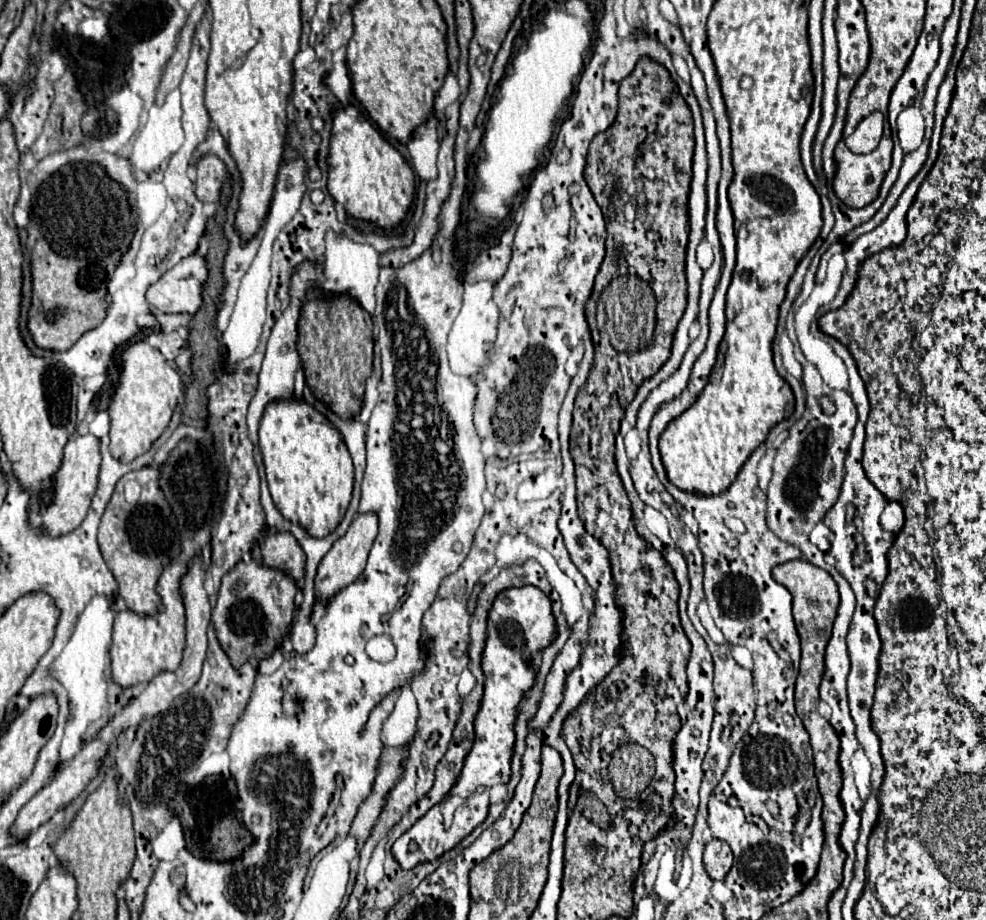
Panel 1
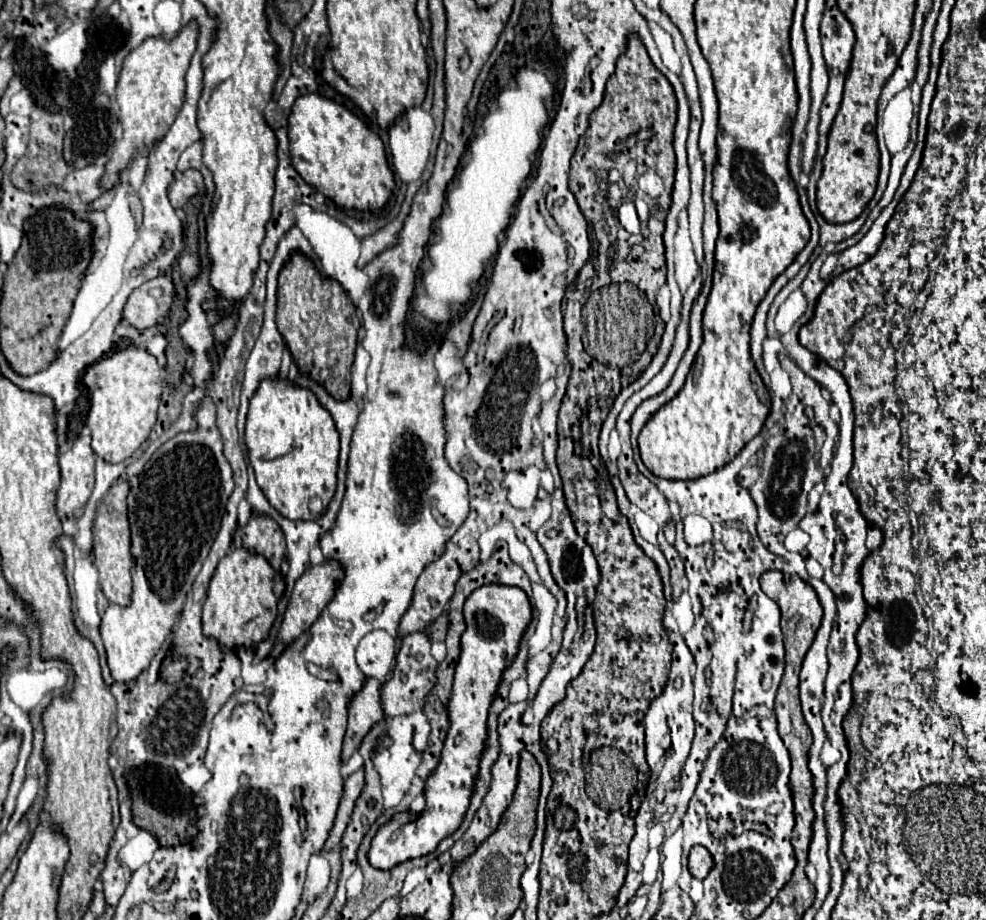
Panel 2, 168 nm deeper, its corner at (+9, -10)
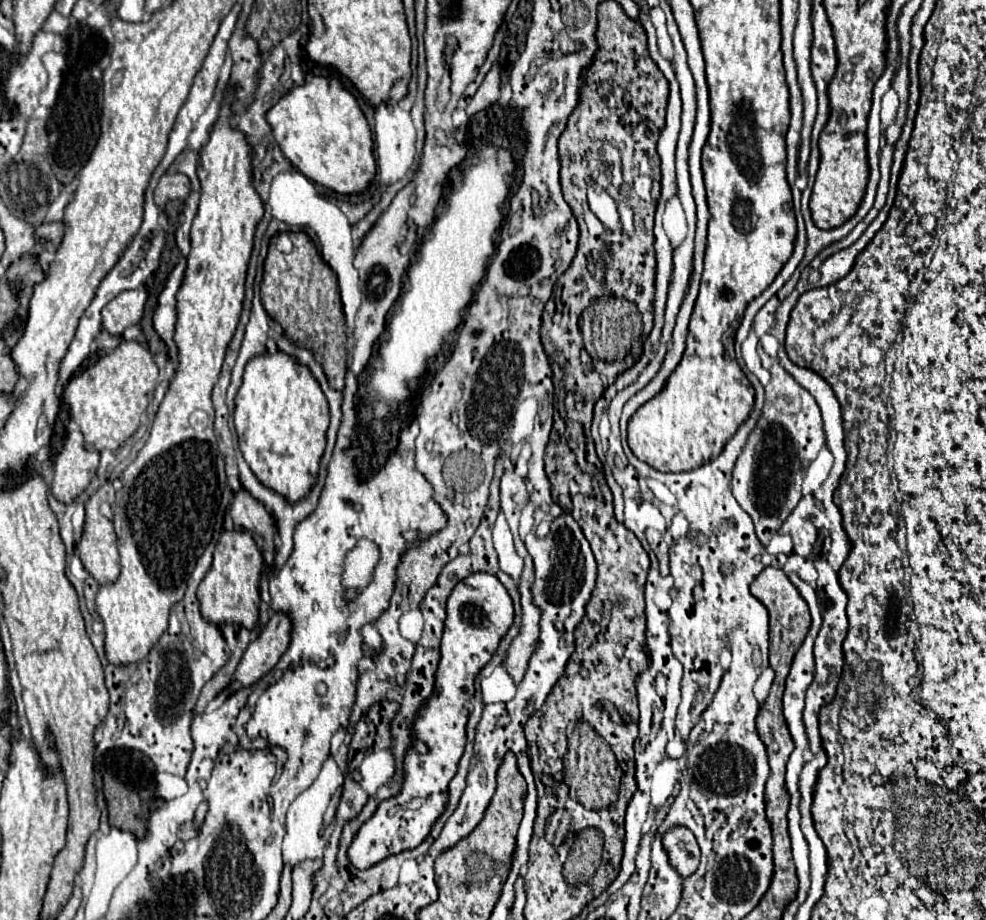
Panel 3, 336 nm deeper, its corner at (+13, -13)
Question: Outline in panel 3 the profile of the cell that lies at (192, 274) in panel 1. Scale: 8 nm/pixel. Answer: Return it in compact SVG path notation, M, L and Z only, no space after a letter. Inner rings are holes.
M144 287L122 291L102 309L102 325L112 335L122 335L126 327L138 325L144 315L148 291Z

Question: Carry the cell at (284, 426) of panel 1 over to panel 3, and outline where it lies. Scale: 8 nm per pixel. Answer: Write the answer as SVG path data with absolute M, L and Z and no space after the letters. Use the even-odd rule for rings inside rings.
M278 351L276 355L268 355L268 353L258 355L248 361L242 387L236 395L236 411L234 411L238 445L252 473L258 477L258 481L262 481L262 485L276 491L278 495L282 495L292 505L306 499L312 487L316 485L320 461L326 449L328 423L330 423L330 413L328 413L326 397L318 381L314 381L312 373L304 365L298 365L292 357L288 357L282 351Z

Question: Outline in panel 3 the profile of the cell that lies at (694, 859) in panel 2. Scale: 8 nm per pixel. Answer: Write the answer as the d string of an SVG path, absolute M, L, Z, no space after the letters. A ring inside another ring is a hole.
M674 827L672 831L668 831L664 835L662 843L664 843L666 851L670 853L670 863L684 879L690 877L694 873L694 869L698 869L700 849L698 849L698 843L694 841L694 835L690 833L690 829Z

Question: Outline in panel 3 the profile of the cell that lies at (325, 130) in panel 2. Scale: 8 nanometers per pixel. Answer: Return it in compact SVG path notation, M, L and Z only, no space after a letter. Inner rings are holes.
M314 77L292 89L266 115L284 157L310 181L340 195L364 193L374 175L372 131L354 95L336 77Z

